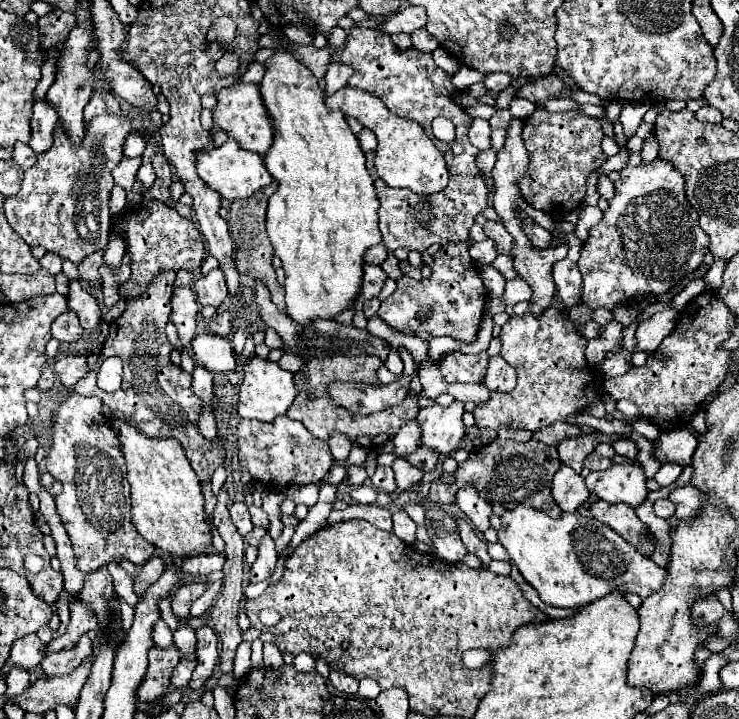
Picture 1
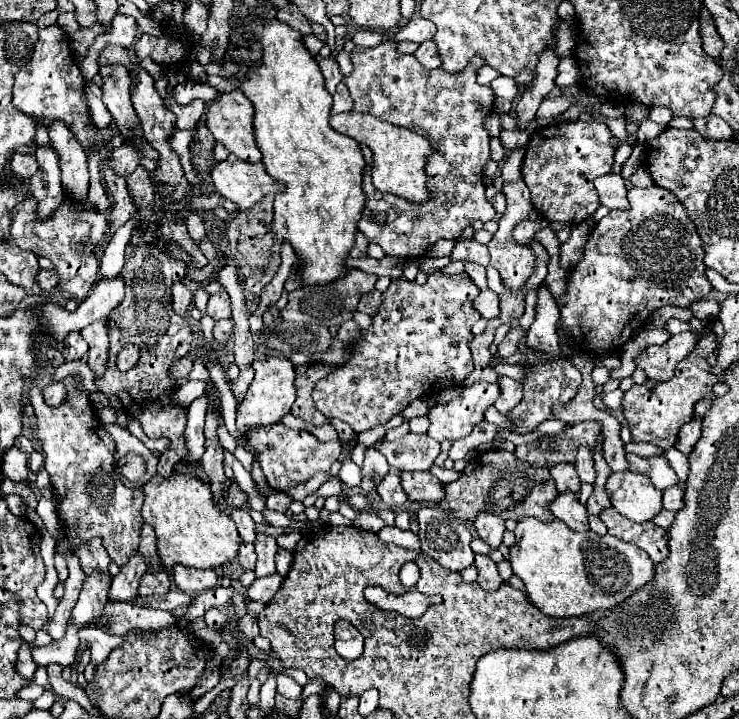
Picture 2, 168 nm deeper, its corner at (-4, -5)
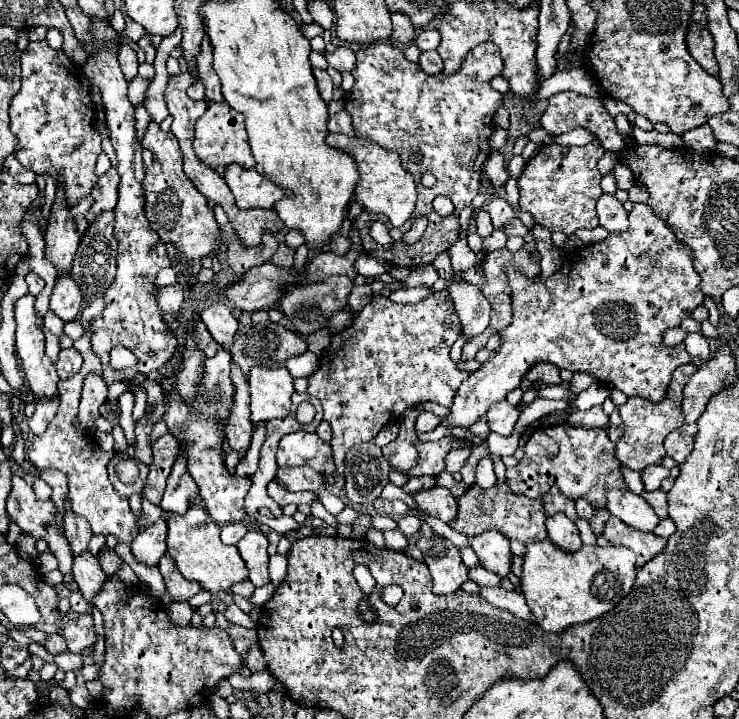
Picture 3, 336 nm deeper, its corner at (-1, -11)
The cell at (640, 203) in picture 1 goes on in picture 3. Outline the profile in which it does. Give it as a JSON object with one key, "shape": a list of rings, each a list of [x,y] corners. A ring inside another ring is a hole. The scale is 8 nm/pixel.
{"shape":[[[645,203],[633,205],[629,223],[627,231],[611,233],[611,237],[601,243],[581,247],[573,259],[545,281],[537,277],[531,279],[511,265],[505,267],[511,287],[513,321],[499,333],[499,349],[463,381],[453,399],[449,417],[445,417],[433,431],[417,433],[419,441],[439,441],[445,435],[451,435],[447,429],[449,425],[473,425],[483,413],[487,413],[491,403],[503,401],[509,391],[517,389],[525,373],[537,363],[551,363],[559,369],[589,373],[603,385],[623,391],[627,397],[641,397],[651,403],[665,399],[673,371],[681,365],[693,363],[693,359],[687,355],[683,343],[667,347],[663,343],[663,333],[671,327],[679,327],[683,319],[691,317],[693,309],[703,303],[705,295],[699,291],[699,273],[693,269],[691,253],[687,247],[677,243],[675,235],[667,229],[667,223],[663,223],[651,207]]]}

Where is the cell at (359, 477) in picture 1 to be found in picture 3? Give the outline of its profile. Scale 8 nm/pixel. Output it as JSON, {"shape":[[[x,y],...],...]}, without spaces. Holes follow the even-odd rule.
{"shape":[[[443,289],[415,305],[393,303],[381,295],[373,297],[373,301],[355,315],[353,323],[347,329],[331,337],[331,345],[323,353],[319,369],[309,377],[307,393],[321,401],[323,419],[329,421],[333,429],[331,449],[337,473],[343,475],[343,457],[349,447],[361,441],[371,441],[387,423],[393,423],[393,417],[401,417],[405,409],[425,401],[435,401],[445,407],[453,403],[459,385],[463,383],[463,379],[467,379],[467,373],[459,371],[449,357],[449,349],[457,341],[459,331],[461,323],[455,313],[453,301]]]}

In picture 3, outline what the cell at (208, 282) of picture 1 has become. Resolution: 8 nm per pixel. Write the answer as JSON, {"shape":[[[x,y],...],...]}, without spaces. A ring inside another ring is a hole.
{"shape":[[[211,305],[205,311],[201,311],[201,321],[205,323],[207,331],[219,345],[233,343],[233,337],[237,333],[237,319],[227,305]]]}

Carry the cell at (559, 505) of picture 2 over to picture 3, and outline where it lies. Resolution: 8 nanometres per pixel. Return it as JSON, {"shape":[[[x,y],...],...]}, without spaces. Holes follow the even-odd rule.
{"shape":[[[553,515],[547,519],[547,539],[567,551],[567,553],[573,553],[577,549],[581,549],[581,537],[579,537],[579,531],[577,531],[577,525],[571,523],[565,515]]]}

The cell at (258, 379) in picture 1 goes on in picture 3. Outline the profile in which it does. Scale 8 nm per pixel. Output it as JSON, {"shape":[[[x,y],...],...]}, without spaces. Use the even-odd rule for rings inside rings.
{"shape":[[[253,367],[249,375],[251,423],[287,417],[291,409],[293,377],[285,367]]]}

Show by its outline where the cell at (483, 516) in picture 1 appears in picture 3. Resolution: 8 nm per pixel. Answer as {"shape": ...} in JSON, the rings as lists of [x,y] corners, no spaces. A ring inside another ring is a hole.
{"shape":[[[487,531],[471,539],[471,547],[479,557],[479,565],[501,579],[507,579],[513,565],[513,553],[509,549],[509,539],[497,531]]]}

